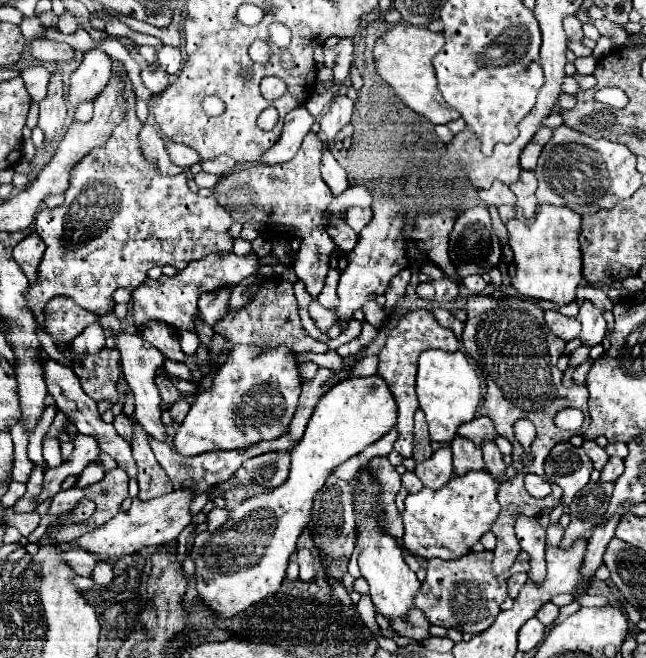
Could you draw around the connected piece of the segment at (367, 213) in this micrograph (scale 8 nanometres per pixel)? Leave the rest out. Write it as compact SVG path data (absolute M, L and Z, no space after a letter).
M349 208L347 210L347 224L355 230L355 232L361 232L365 226L367 226L367 222L369 222L369 218L373 216L373 212L371 212L371 208Z

